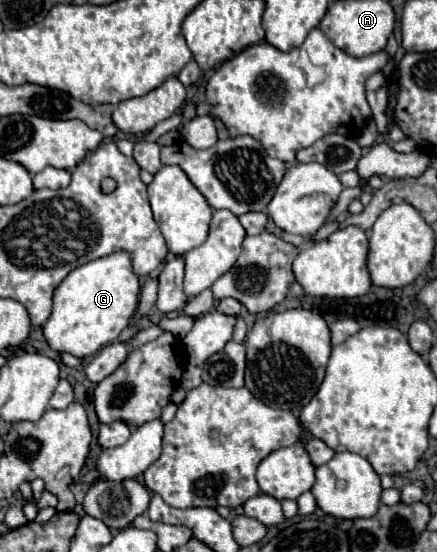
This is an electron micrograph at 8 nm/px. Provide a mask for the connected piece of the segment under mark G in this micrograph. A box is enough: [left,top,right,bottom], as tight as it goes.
[43,252,141,358]

